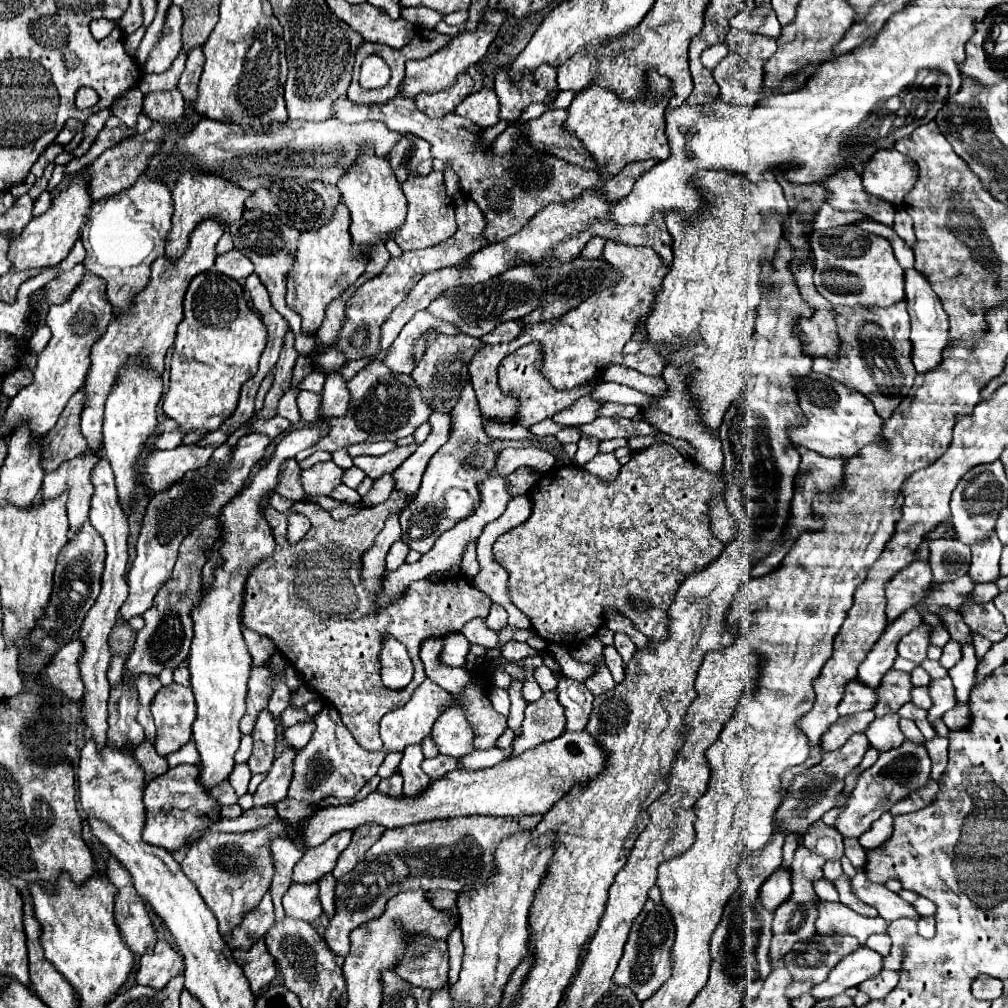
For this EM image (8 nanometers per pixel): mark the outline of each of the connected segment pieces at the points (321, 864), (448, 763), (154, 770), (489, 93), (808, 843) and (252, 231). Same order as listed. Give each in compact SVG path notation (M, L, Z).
M344 830L344 832L332 834L326 842L322 842L316 848L308 848L304 856L298 860L298 864L294 866L292 882L294 884L314 884L322 876L330 874L342 850L350 844L350 838L352 838L352 832Z
M438 754L436 758L432 758L432 760L424 760L424 772L430 776L430 778L434 778L434 780L438 780L438 778L442 778L444 774L448 774L450 770L454 770L458 766L458 760L456 758L450 758L450 756L442 756L442 754Z
M148 742L140 744L140 748L136 748L136 762L144 770L144 780L146 782L150 782L152 778L156 778L156 776L160 776L168 770L166 760L162 756L158 756L154 746L148 744Z
M480 88L476 92L472 92L454 112L458 116L466 116L470 118L474 124L482 126L482 128L490 128L498 122L498 110L500 104L496 100L496 92L492 88Z
M822 820L812 826L808 836L804 836L804 846L824 860L840 860L844 856L844 842L836 828L826 826Z
M244 210L242 216L228 226L228 232L232 234L234 248L240 250L254 264L254 272L258 274L258 278L262 280L262 284L270 292L270 300L272 300L274 308L290 324L290 328L294 332L294 340L296 340L294 342L296 350L300 354L308 354L308 356L310 356L310 352L316 352L320 348L320 342L314 336L304 336L302 334L300 316L294 310L290 310L288 304L286 304L286 274L288 274L288 268L292 268L292 252L296 252L298 230L292 228L292 226L282 224L280 220L276 220L274 216L264 214L262 210Z

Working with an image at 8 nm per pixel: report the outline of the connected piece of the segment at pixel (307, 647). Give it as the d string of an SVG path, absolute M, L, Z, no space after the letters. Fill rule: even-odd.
M392 492L390 498L384 504L378 506L366 506L360 512L356 512L354 516L348 516L344 520L332 520L332 516L318 504L312 502L294 502L294 506L286 512L278 512L274 510L270 504L266 504L262 508L262 514L270 526L270 532L276 540L276 548L272 552L272 556L268 556L266 560L260 560L252 572L248 574L248 582L246 582L246 592L244 592L244 622L250 630L256 630L264 636L268 636L278 650L282 652L282 656L300 672L302 682L310 688L314 688L322 698L326 698L326 702L330 702L332 706L338 708L338 712L342 714L342 722L344 726L352 732L352 736L356 738L356 742L368 751L377 751L383 747L383 742L378 734L380 728L380 720L384 714L404 706L414 690L426 680L426 674L422 670L422 660L419 653L422 643L431 637L445 637L452 632L460 632L464 628L466 622L470 622L472 618L486 618L490 612L490 604L492 600L480 592L476 586L472 586L464 576L462 580L458 578L448 578L448 580L420 580L416 584L412 584L412 588L408 588L408 594L404 594L396 604L392 604L390 608L376 612L376 604L374 600L368 600L368 594L364 592L364 586L360 586L360 564L362 564L362 554L374 544L376 534L384 528L384 522L388 520L388 516L392 514L400 514L402 510L406 510L412 504L414 496L406 494L406 492ZM300 512L304 514L310 522L312 528L308 530L308 534L304 536L304 540L300 540L298 544L288 544L286 542L286 524L288 524L288 516ZM386 636L396 638L398 642L402 642L408 650L408 654L412 656L412 664L414 664L414 678L406 688L400 690L392 690L386 688L382 678L380 678L380 648L382 648L382 640Z

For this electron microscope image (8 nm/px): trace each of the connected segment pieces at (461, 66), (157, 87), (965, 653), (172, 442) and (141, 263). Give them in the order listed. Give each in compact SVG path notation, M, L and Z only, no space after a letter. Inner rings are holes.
M486 8L484 18L480 20L476 30L460 30L460 34L456 38L452 38L442 50L434 52L432 56L422 58L422 60L408 60L406 62L406 78L404 78L400 94L408 96L408 98L414 98L420 92L436 92L436 90L444 90L444 88L452 86L456 82L458 74L462 74L466 68L474 66L476 62L480 62L484 58L488 46L496 38L496 34L498 34L504 20L506 20L504 10Z
M180 52L178 58L172 62L172 66L162 72L162 74L142 74L140 76L140 84L138 88L148 94L148 92L168 92L174 90L180 78L180 72L184 70L184 62L186 62L186 52Z
M966 644L962 646L962 660L948 670L954 686L956 686L956 700L958 704L966 704L970 698L970 690L974 686L974 670L976 670L976 656L974 656L974 646Z
M174 430L174 432L162 432L158 434L158 438L154 440L154 450L174 450L180 446L182 442L182 432Z
M144 174L134 186L94 202L80 236L86 248L84 268L106 280L106 296L116 310L126 308L132 296L148 284L150 264L164 254L172 210L168 186Z

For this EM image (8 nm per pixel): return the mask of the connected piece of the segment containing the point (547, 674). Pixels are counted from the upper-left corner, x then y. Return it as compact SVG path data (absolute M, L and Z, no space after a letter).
M546 666L536 668L536 670L534 670L534 678L536 678L536 682L540 684L542 692L550 692L550 690L554 690L556 684L558 684L558 680L554 678L554 674L552 674Z

